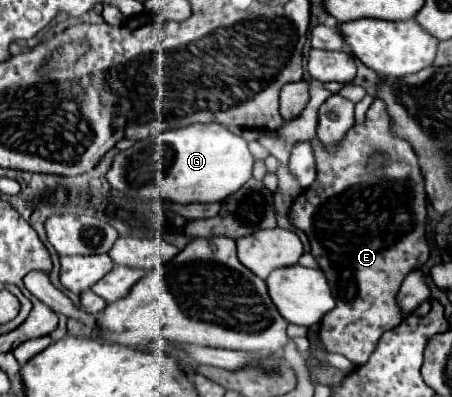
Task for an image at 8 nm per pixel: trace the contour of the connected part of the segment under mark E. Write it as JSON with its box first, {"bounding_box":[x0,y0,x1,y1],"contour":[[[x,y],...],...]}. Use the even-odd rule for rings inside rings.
{"bounding_box":[290,99,430,365],"contour":[[[374,99],[366,113],[366,121],[362,125],[354,125],[338,145],[330,147],[328,153],[320,153],[320,141],[316,137],[310,143],[316,157],[316,181],[296,197],[290,221],[306,233],[312,255],[326,273],[336,299],[336,307],[326,313],[320,325],[320,339],[326,351],[340,353],[356,365],[364,365],[374,353],[382,333],[400,325],[402,315],[396,305],[396,293],[406,275],[422,267],[430,253],[426,243],[428,209],[424,177],[418,171],[418,157],[412,145],[406,139],[394,137],[390,115],[386,115],[386,103],[382,103],[382,99]],[[374,151],[390,155],[392,161],[380,169],[372,169],[368,161]]]}

